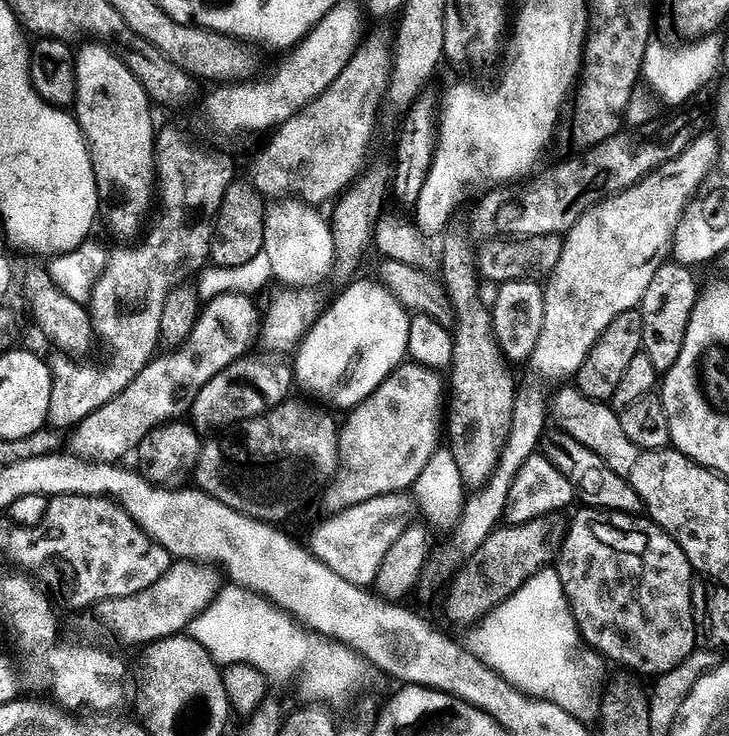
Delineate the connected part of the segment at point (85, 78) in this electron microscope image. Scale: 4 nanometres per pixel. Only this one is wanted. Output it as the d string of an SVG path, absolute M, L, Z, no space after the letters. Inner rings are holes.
M84 46L81 47L84 49L79 49L78 55L76 57L76 73L78 74L78 90L76 91L76 102L74 105L74 115L76 121L80 123L80 129L84 131L84 138L88 142L88 147L92 153L92 169L94 170L94 178L96 179L97 184L100 186L100 198L101 201L106 205L106 216L108 212L108 224L112 227L112 232L116 236L136 236L139 237L141 235L140 227L144 224L144 219L147 218L148 215L152 212L152 200L154 204L154 197L157 195L158 192L158 177L156 174L156 138L158 135L158 124L155 124L152 121L152 111L154 111L154 105L151 100L148 99L148 95L146 94L146 90L142 86L142 82L138 82L138 78L134 78L134 74L125 66L123 59L111 47L108 46Z

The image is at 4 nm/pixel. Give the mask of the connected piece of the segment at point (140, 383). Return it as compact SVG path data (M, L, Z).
M245 294L221 295L207 301L201 309L193 333L181 348L156 357L139 372L138 378L128 388L73 429L74 439L71 440L69 448L71 455L78 457L83 463L117 465L123 461L122 458L135 453L142 439L146 438L150 431L185 417L191 411L202 388L227 367L244 358L251 351L249 348L255 338L257 341L260 332L260 310L257 310L254 302Z

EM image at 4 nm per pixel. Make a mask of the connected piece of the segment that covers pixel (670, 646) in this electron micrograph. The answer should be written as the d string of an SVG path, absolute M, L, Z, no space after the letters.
M581 507L581 512L576 517L571 517L567 525L564 544L560 548L559 557L555 561L556 573L562 578L564 593L568 599L568 605L572 608L572 616L576 619L576 625L580 627L580 637L584 639L594 651L600 653L605 661L622 664L630 672L641 677L655 678L665 676L674 666L687 660L688 656L697 651L696 631L694 630L694 618L692 617L692 585L694 583L694 569L692 563L686 558L682 546L668 532L653 524L643 515L632 515L626 512L604 511L601 508Z

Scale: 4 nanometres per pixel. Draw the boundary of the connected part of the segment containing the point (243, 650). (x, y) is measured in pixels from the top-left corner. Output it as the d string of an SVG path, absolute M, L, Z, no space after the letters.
M228 586L212 601L207 610L190 625L190 634L201 644L221 666L234 663L249 664L257 668L269 681L277 680L288 684L291 680L300 683L300 696L308 706L331 706L340 708L360 696L360 691L368 684L370 665L360 653L318 632L309 630L297 622L283 608L277 607L271 600L239 586Z

